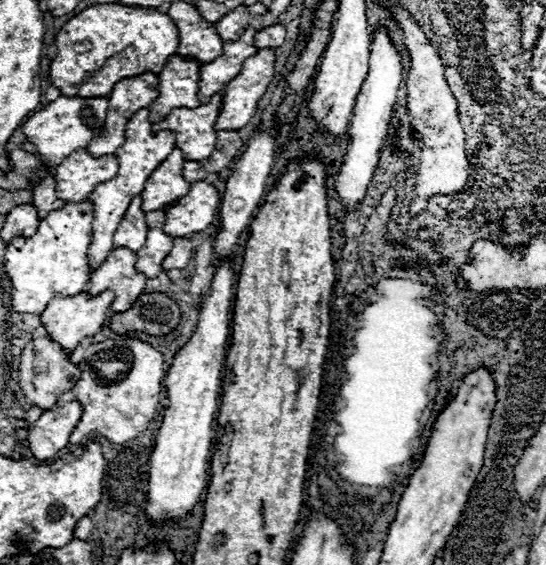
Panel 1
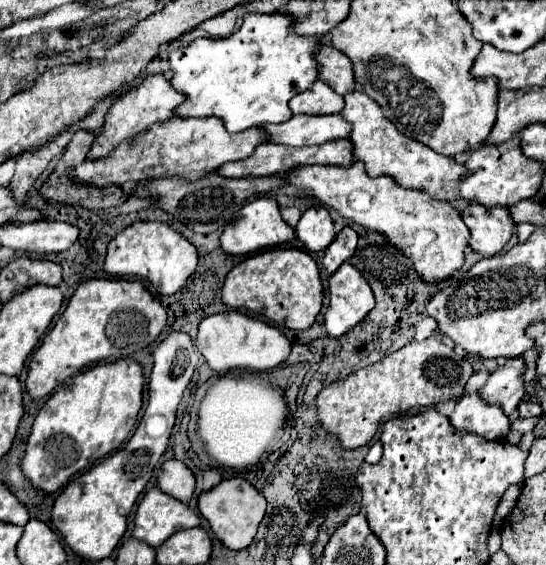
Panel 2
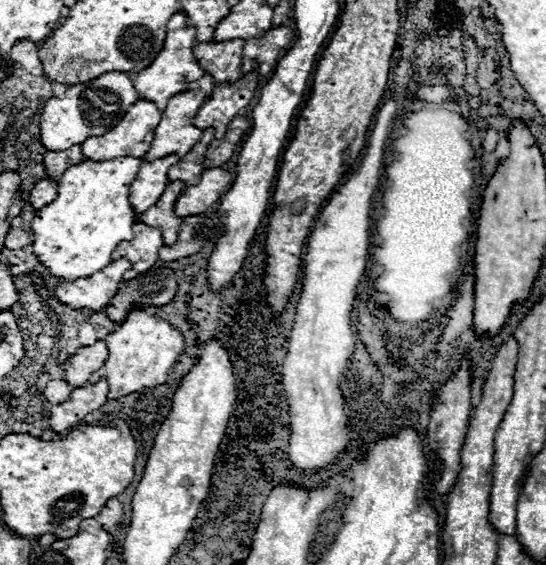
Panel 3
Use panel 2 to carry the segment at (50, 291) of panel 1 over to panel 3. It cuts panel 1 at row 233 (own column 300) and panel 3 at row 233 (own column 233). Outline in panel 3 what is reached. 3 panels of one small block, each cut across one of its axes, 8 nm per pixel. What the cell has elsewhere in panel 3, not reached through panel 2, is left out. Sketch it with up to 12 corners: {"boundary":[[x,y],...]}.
{"boundary":[[138,158],[84,160],[30,222],[54,276],[90,276],[132,240]]}

